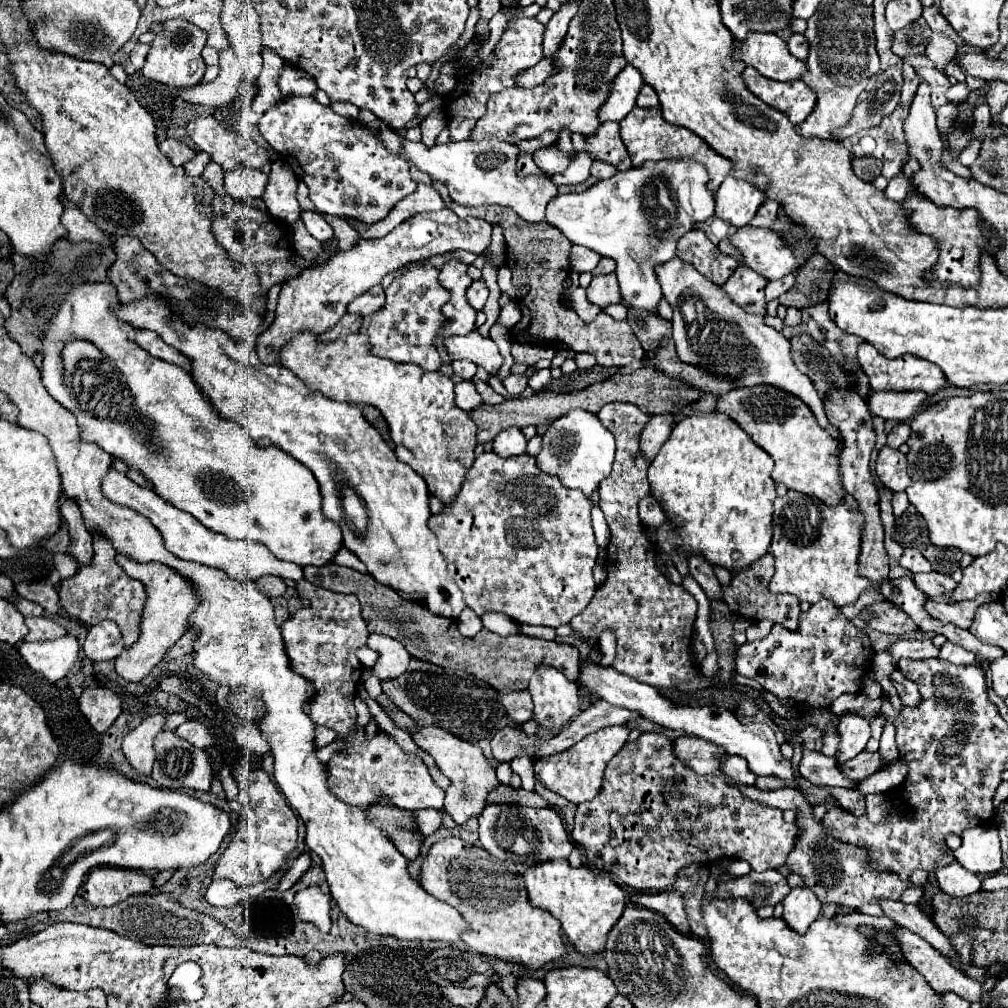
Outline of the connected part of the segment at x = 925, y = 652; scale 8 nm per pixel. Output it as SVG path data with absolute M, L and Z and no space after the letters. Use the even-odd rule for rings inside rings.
M897 640L889 648L889 652L895 660L901 658L923 660L923 658L935 658L939 654L939 648L935 648L931 640Z

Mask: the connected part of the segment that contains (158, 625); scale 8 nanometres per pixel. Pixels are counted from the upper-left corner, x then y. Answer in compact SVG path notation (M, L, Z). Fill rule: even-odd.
M117 554L117 562L127 572L127 576L143 582L147 592L147 600L141 614L141 624L139 624L141 626L139 638L137 642L133 642L133 646L125 648L115 660L115 670L123 680L139 682L163 660L165 650L169 650L169 646L173 646L173 642L177 642L177 638L185 634L187 618L195 610L195 604L199 600L197 600L197 592L193 592L193 586L169 566L163 566L157 562L139 564L121 554Z

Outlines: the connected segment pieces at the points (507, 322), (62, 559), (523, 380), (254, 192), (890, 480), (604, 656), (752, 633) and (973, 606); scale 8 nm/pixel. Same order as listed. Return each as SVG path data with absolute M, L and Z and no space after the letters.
M511 300L507 306L501 308L501 314L499 314L499 322L507 328L513 328L517 322L521 320L521 310L517 306L515 300Z
M59 554L59 556L55 556L55 568L59 572L59 578L67 580L79 570L79 564L69 554Z
M509 374L505 380L503 380L503 386L507 392L511 394L519 394L527 388L527 376L525 374Z
M237 166L233 172L225 174L225 188L231 198L251 201L263 196L267 186L267 174L257 168Z
M883 446L879 450L875 460L875 474L891 492L903 492L911 486L911 478L907 474L907 458L895 448Z
M605 632L599 638L599 652L601 652L601 660L597 664L601 666L611 666L613 658L615 658L615 642L613 642L613 634Z
M761 620L759 624L751 624L749 632L747 632L747 640L757 640L757 638L765 638L771 632L773 622L769 620Z
M981 594L977 596L975 600L967 600L967 602L955 602L955 604L943 604L943 602L933 602L933 600L927 600L925 608L927 612L941 620L941 622L949 622L949 624L955 624L955 626L961 626L961 628L969 628L973 624L973 618L975 618L975 612L981 604L987 604L987 602L993 602L991 594Z

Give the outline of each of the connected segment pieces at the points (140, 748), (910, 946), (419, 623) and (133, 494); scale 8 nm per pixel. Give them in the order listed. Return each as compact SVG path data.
M165 714L147 716L133 732L129 732L123 738L123 752L127 762L139 772L139 774L151 774L155 754L151 754L153 738L163 730Z
M893 928L891 934L893 934L893 940L901 946L903 956L907 958L907 962L909 962L915 970L919 970L919 972L925 976L925 980L931 984L931 988L933 988L935 992L939 992L939 994L953 992L953 994L961 996L961 998L967 1000L967 1002L977 1002L977 1000L989 1002L989 998L987 998L987 994L983 994L983 988L981 988L979 982L967 978L961 970L953 968L951 962L949 962L945 956L941 956L937 950L933 950L933 946L929 946L929 942L925 942L921 936L917 936L917 934L913 934L913 932L905 930L905 928Z
M329 564L325 568L307 566L305 580L309 580L315 586L321 586L325 590L355 594L361 604L361 616L367 624L367 630L395 638L397 642L407 646L407 652L411 658L431 662L437 666L463 670L467 674L475 674L475 676L479 676L479 680L493 686L499 694L525 690L535 668L541 664L547 664L547 666L561 670L571 682L575 682L579 678L579 652L573 646L547 642L547 640L531 638L525 634L513 634L513 636L503 638L503 636L493 634L485 628L475 636L475 640L465 638L465 636L461 636L461 632L457 632L455 620L431 614L423 602L403 600L397 596L395 590L379 584L373 576L359 574L357 570L337 566L337 564Z
M115 468L109 470L109 474L103 482L103 494L115 504L129 506L129 508L137 510L139 514L147 516L153 522L153 526L161 532L161 536L165 540L165 548L181 560L191 560L191 562L197 562L197 564L203 564L203 566L219 568L229 578L239 580L239 582L251 582L251 580L257 580L259 576L267 576L267 574L269 576L279 576L283 580L293 580L293 582L299 582L303 578L303 568L301 566L275 558L265 546L261 546L257 542L229 540L221 534L213 534L205 526L201 526L201 522L197 522L191 514L177 510L169 502L161 500L151 488L135 484L133 480L129 480L125 474L117 472Z

